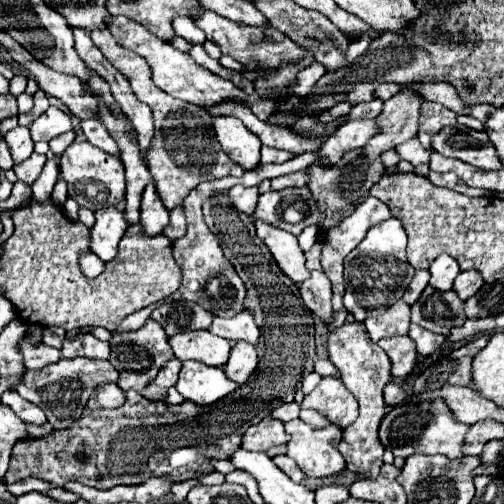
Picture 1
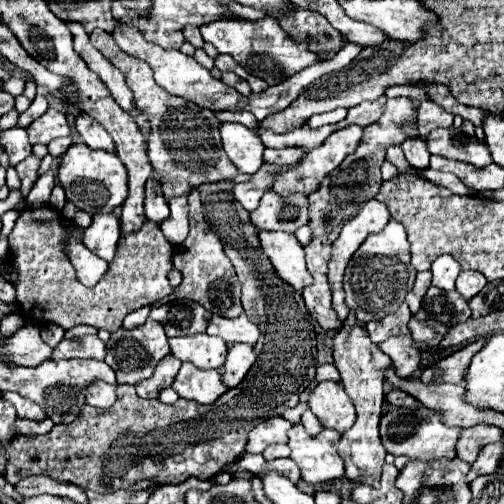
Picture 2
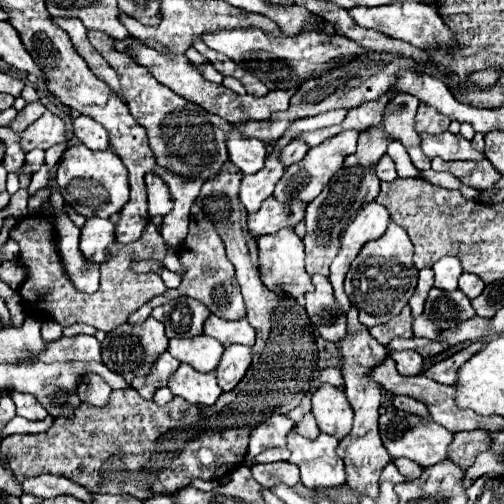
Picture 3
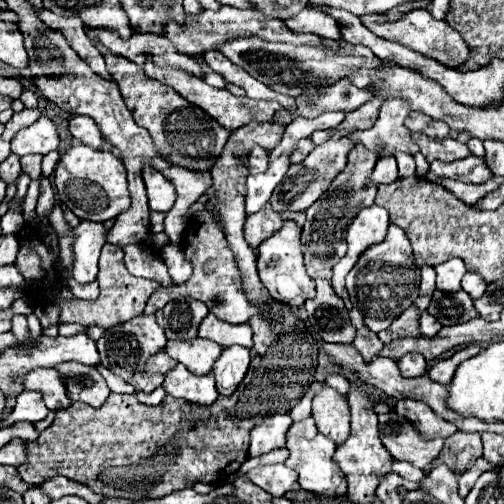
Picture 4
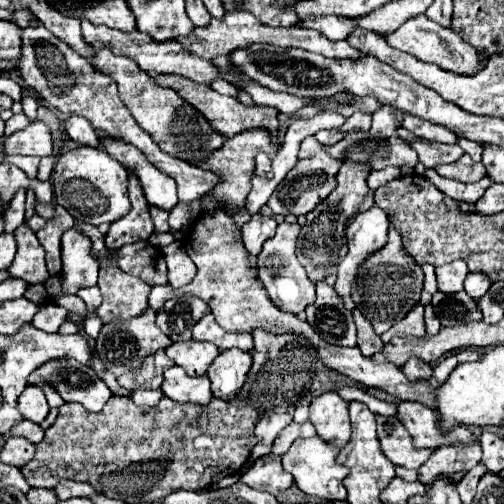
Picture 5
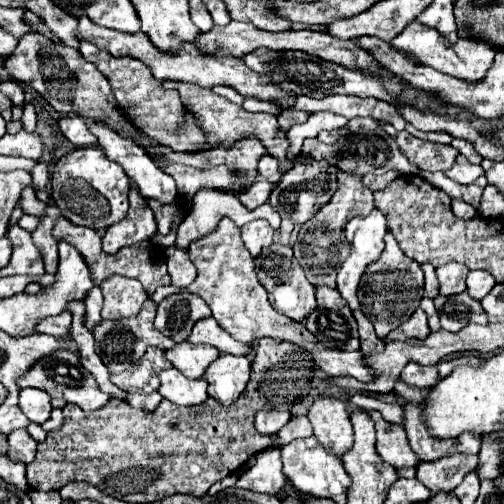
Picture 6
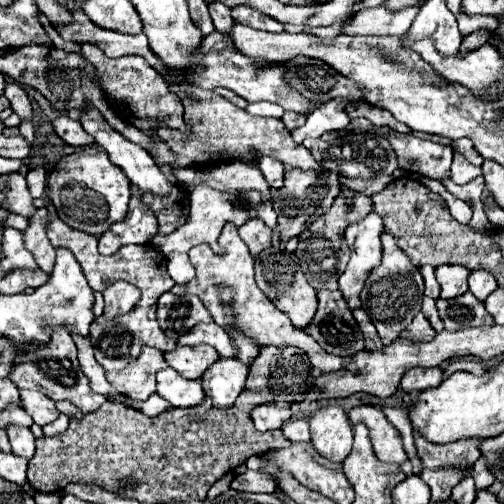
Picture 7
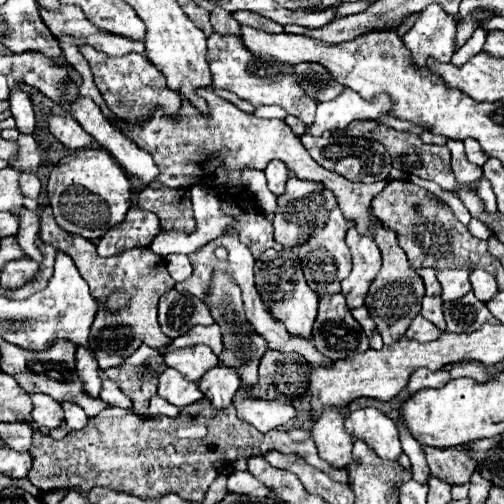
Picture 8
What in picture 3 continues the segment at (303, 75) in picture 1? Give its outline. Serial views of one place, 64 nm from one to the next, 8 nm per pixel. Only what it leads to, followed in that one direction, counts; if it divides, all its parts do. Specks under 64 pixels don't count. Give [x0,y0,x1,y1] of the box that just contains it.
[132,40,292,124]

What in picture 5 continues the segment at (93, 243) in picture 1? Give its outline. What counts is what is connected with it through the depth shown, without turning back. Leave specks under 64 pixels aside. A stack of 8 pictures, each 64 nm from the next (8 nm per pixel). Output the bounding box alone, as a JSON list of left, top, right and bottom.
[62,228,98,294]

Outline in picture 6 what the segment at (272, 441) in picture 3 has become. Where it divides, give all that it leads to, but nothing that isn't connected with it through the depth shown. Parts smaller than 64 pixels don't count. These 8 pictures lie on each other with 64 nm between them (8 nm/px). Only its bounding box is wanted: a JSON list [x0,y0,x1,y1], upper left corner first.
[256,410,290,434]

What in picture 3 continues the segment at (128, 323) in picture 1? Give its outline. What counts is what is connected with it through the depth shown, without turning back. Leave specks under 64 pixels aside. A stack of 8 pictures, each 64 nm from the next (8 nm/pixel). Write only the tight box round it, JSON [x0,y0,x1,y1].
[128,204,246,324]

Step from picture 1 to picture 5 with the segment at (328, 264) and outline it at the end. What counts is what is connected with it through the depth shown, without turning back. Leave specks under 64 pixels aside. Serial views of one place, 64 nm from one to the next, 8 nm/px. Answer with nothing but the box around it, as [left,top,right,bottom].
[334,206,388,310]

